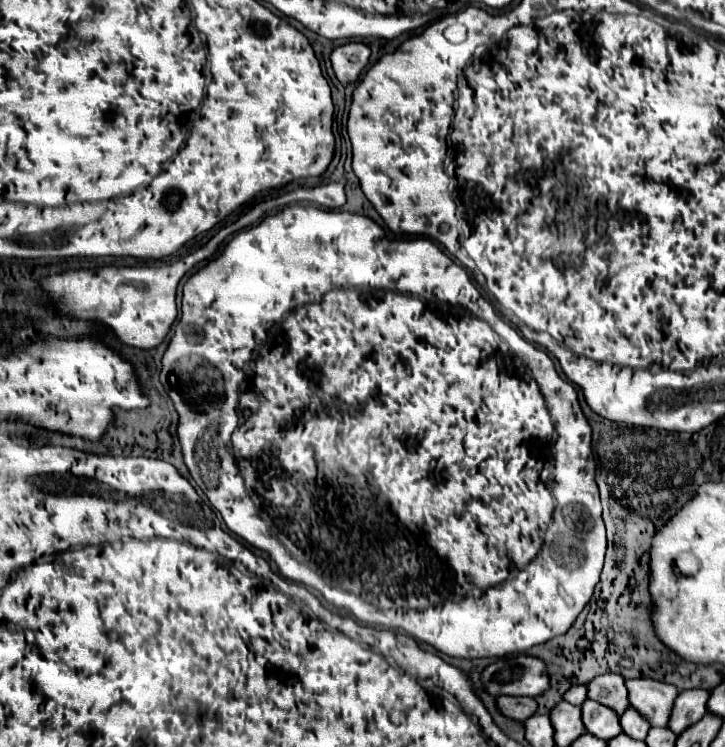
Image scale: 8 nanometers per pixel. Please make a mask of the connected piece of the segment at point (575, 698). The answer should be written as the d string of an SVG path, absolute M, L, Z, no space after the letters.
M577 684L577 686L571 686L567 692L565 692L565 696L563 696L567 702L571 702L571 704L575 704L575 706L583 706L583 702L587 700L587 688L585 686L581 686L581 684Z

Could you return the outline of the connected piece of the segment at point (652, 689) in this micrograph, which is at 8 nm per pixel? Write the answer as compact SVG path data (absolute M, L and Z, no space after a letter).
M653 678L627 680L629 700L635 710L639 710L651 726L667 726L679 688Z

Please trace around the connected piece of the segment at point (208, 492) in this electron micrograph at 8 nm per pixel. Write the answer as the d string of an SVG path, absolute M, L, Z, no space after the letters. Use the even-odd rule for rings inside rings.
M289 206L289 208L283 208L283 210L279 210L279 212L275 212L275 214L269 214L269 216L265 216L265 218L263 218L263 220L261 220L261 222L259 222L259 224L257 224L257 226L253 226L253 228L249 228L249 230L243 230L243 232L239 232L239 234L235 234L235 238L233 238L233 240L231 240L231 242L229 242L229 244L227 244L227 246L225 246L225 248L223 248L223 252L221 252L221 256L219 256L219 258L213 258L213 260L209 260L209 262L207 262L207 264L205 264L205 266L203 266L203 268L199 268L199 270L197 270L197 272L195 272L195 274L193 274L193 276L191 276L191 278L189 278L189 280L187 280L187 282L185 282L185 286L183 286L183 302L181 302L181 312L183 312L183 314L181 314L181 320L179 320L179 324L177 324L177 326L175 326L175 334L173 334L173 338L171 338L171 342L169 342L169 348L167 348L167 352L165 352L165 356L163 356L163 372L165 372L165 374L167 374L167 382L169 382L169 396L171 396L171 400L173 400L173 402L175 402L175 408L177 408L177 412L179 412L179 440L181 440L181 446L183 446L183 458L185 458L185 464L187 464L187 468L189 468L189 474L191 474L191 478L193 478L193 480L195 480L195 482L197 482L197 486L199 486L199 488L201 488L201 490L203 490L203 492L205 492L205 496L207 496L207 498L209 498L209 502L211 502L211 504L213 504L213 506L215 506L215 508L217 508L217 510L219 510L219 512L221 512L221 516L223 516L223 520L225 520L225 524L227 524L227 528L229 528L229 530L231 530L231 532L235 532L235 534L237 534L237 536L241 536L241 538L243 538L243 540L247 540L247 542L249 542L249 544L251 544L251 546L255 546L255 548L259 548L259 550L263 550L263 552L267 552L267 554L269 554L269 556L271 556L271 558L273 558L273 560L275 560L275 564L277 564L277 566L279 566L279 572L281 572L281 574L283 574L283 576L285 576L285 578L289 578L289 580L295 580L295 582L301 582L301 584L305 584L305 586L311 586L311 588L315 588L315 590L319 590L319 592L321 592L321 594L323 594L323 596L325 596L325 600L327 600L327 602L329 602L329 604L333 604L333 606L335 606L335 608L343 608L343 610L347 610L347 612L351 612L351 614L353 614L353 616L355 616L355 618L357 618L357 620L361 620L361 622L363 622L363 624L371 624L371 626L381 626L381 628L389 628L389 630L401 630L401 632L405 632L405 634L407 634L407 636L411 636L411 638L415 638L415 640L421 640L421 642L427 642L427 644L431 644L431 646L433 646L433 648L437 648L437 650L441 650L441 652L445 652L445 654L449 654L449 656L459 656L459 658L489 658L489 656L507 656L507 654L517 654L517 652L525 652L525 650L529 650L529 648L531 648L531 646L537 646L537 644L541 644L541 642L547 642L547 640L551 640L551 638L555 638L555 636L559 636L559 634L565 634L565 632L567 632L567 630L569 630L569 628L571 628L571 624L573 624L573 622L575 622L575 618L577 618L577 616L579 616L579 614L581 614L581 610L583 610L583 608L585 608L585 604L587 604L587 602L589 602L589 598L591 598L591 594L593 594L593 588L595 588L595 584L597 584L597 582L599 582L599 574L601 574L601 568L603 568L603 558L605 558L605 550L607 550L607 538L605 538L605 526L603 526L603 520L601 520L601 500L599 500L599 490L597 490L597 484L595 484L595 468L597 468L597 464L595 464L595 458L593 458L593 450L591 450L591 426L589 426L589 422L587 422L587 418L585 418L585 414L583 414L583 412L581 412L581 406L579 406L579 400L577 400L577 392L575 392L575 388L573 388L573 384L569 384L569 382L567 382L567 380L561 380L561 376L559 376L559 374L557 374L557 370L555 370L555 364L553 364L553 360L551 360L551 358L549 358L549 354L547 354L547 352L545 352L545 350L541 350L541 348L537 348L537 346L535 346L535 344L531 344L531 342L527 342L527 340L525 340L525 338L521 338L521 336L519 336L519 332L517 332L517 330L515 330L515 328L513 328L513 326L511 326L511 324L509 324L509 322L503 322L503 318L501 318L501 316L499 316L499 314L497 314L497 312L495 312L495 310L493 310L493 306L491 306L491 304L489 304L489 302L487 302L487 300L485 300L485 298L483 298L483 296L481 296L481 294L479 294L479 292L477 292L477 288L475 288L475 286L473 286L473 282L471 282L471 278L469 278L469 274L467 274L467 272L465 272L465 268L463 268L463 266L459 266L459 264L455 264L455 262L453 262L453 260L451 260L451 258L449 258L449 256L447 256L447 254L445 254L445 252L443 252L443 250L441 250L441 248L439 248L439 246L437 246L437 244L435 244L435 242L431 242L431 240L427 240L427 238L387 238L387 234L385 234L385 230L383 230L383 228L381 228L381 226L379 226L379 224L377 224L377 222L373 222L373 220L371 220L371 218L367 218L367 216L361 216L361 214L351 214L351 212L327 212L327 210L319 210L319 208L313 208L313 206ZM409 294L411 294L411 296L441 296L441 302L423 302L423 298L411 298L411 296L409 296ZM249 376L251 376L251 384L253 384L253 388L255 388L255 392L251 392L251 394L253 394L253 396L255 396L255 402L261 402L261 418L259 418L259 414L257 414L257 410L255 410L255 412L253 412L253 414L245 414L245 410L243 410L243 408L239 408L239 416L237 416L237 406L235 406L235 410L233 410L233 408L227 408L227 402L235 402L235 404L239 404L239 394L237 394L237 398L235 398L235 396L233 396L233 392L231 392L231 390L227 390L227 388L229 388L229 386L233 386L233 384L237 384L237 382L239 382L239 384L241 384L241 382L243 382L243 378L245 378L245 380L247 380L247 378L249 378ZM207 386L209 386L209 394L213 394L213 400L217 400L217 402L223 402L223 406L219 406L219 408L217 408L217 406L215 406L215 408L213 408L213 414L215 414L215 416L211 416L211 418L209 418L209 420L207 420ZM227 414L233 414L233 418L235 418L235 416L237 416L237 418L235 418L235 420L237 420L237 426L243 426L243 424L247 424L247 426L245 426L245 428L243 428L243 430L247 430L247 432L245 432L245 434L243 434L243 436L241 436L241 438L233 438L233 436L231 436L231 434L233 434L233 432L235 432L235 430L227 430L227 428L225 428L225 430L223 430L223 424L225 424L225 420L227 420L227 418L229 418L229 424L231 424L231 422L235 422L235 420L233 420L233 418L231 418L231 416L227 416ZM241 416L253 416L253 418L251 418L251 422L241 422ZM249 424L261 424L261 428L259 428L259 430L257 430L257 428L255 428L255 430L251 430L251 426L249 426ZM553 444L555 444L555 456L553 456L553 462L551 462L551 480L553 480L553 484L551 484L551 492L549 492L549 488L547 488L547 484L549 484L549 460L551 460L551 448L553 448ZM239 472L241 472L241 474L243 474L243 476L245 476L245 478L249 478L249 480L251 480L251 490L255 490L255 494L259 494L259 498L261 498L261 502L263 502L263 504L261 504L261 506L255 506L255 504L253 504L253 500L251 500L251 496L249 496L249 494L247 494L247 488L245 488L245 480L243 480L243 476L241 476L241 474L239 474ZM545 528L547 528L547 542L545 542L545 548L543 548L543 550L541 550L541 552L539 552L539 546L541 546L541 542L543 542L543 534L545 534ZM429 556L441 556L441 570L439 570L439 568L435 568L435 578L431 578L431 580L433 580L433 582L431 582L431 590L427 590L427 584L425 584L425 578L423 578L423 582L419 582L419 580L421 580L421 572L425 572L425 570L419 570L419 568L431 568L431 562L429 562ZM473 586L477 586L477 588L481 588L481 590L483 590L483 592L481 592L481 594L483 594L483 596L481 596L481 598L477 598L477 596L471 596L471 594L467 594L467 592L471 592L471 590L473 590Z

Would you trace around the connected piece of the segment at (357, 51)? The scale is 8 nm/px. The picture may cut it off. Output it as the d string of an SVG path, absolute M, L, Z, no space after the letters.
M349 42L331 52L331 64L341 84L353 84L369 64L371 50L363 42Z

